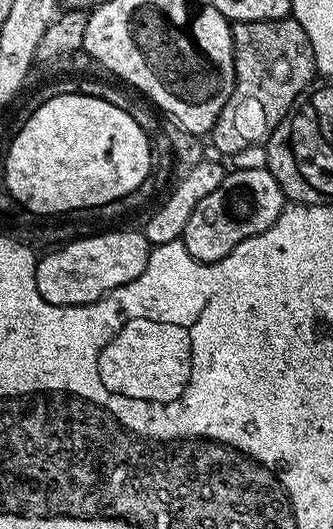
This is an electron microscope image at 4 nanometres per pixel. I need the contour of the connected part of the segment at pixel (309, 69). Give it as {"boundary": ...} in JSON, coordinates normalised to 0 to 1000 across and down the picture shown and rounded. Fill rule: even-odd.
{"boundary":[[[883,34],[706,40],[697,85],[709,161],[691,178],[691,193],[667,200],[667,216],[655,216],[655,231],[643,231],[631,251],[640,276],[673,299],[715,291],[715,284],[739,284],[739,276],[802,268],[847,223],[859,223],[880,193],[940,157],[937,144],[952,142],[943,87],[931,87],[919,57],[907,57]]]}

